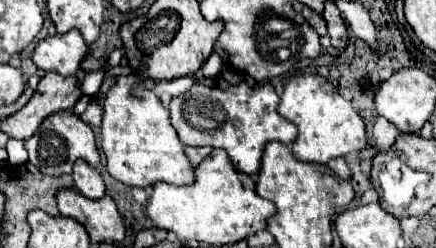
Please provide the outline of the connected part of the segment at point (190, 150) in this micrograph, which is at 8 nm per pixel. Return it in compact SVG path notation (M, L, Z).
M186 147L186 155L190 157L190 163L194 167L198 167L210 153L212 153L212 147Z

